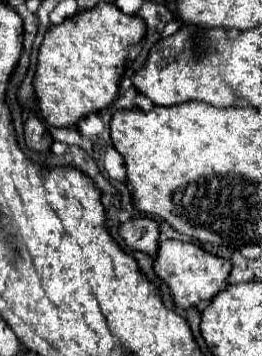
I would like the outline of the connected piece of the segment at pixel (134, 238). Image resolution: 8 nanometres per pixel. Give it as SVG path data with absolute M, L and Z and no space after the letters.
M132 218L120 226L120 234L134 250L142 250L148 254L158 252L160 224L154 218Z

